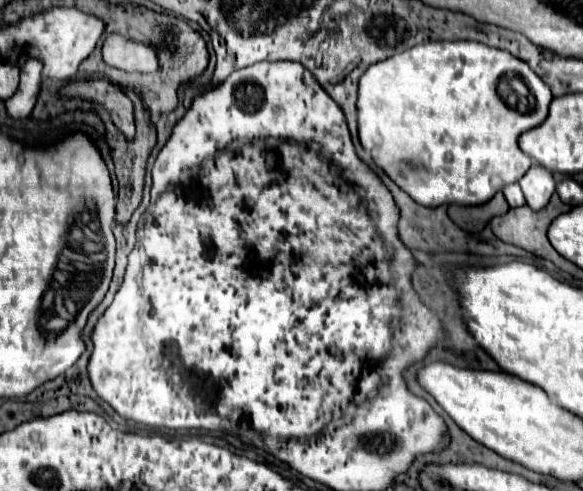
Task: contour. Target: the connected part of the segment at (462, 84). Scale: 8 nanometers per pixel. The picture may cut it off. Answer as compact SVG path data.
M435 41L435 43L423 43L415 45L399 55L393 55L389 59L377 61L369 65L369 69L359 79L359 95L357 95L357 125L359 125L359 141L365 151L371 153L371 159L377 167L385 171L385 175L395 181L407 195L411 195L419 205L423 207L439 207L439 205L481 205L487 203L497 191L501 191L509 183L517 183L527 169L531 167L531 159L519 149L517 137L523 131L529 131L531 127L537 127L545 121L549 103L551 103L551 91L549 87L533 73L533 69L513 57L511 53L505 53L501 49L489 49L487 45L475 43L475 41Z

